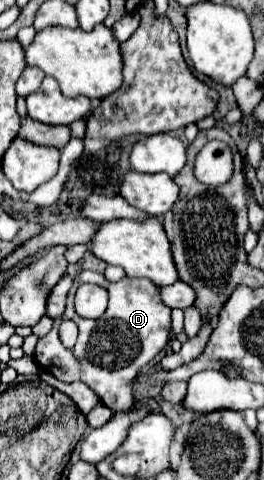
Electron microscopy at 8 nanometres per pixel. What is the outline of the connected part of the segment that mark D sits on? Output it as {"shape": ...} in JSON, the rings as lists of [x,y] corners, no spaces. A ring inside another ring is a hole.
{"shape":[[[81,270],[75,276],[73,288],[69,290],[63,320],[73,320],[79,326],[77,344],[73,348],[65,348],[61,344],[57,334],[61,318],[57,318],[51,332],[37,342],[33,354],[35,362],[61,382],[85,382],[113,412],[133,408],[133,380],[137,378],[141,368],[147,366],[169,342],[171,308],[161,304],[159,288],[149,278],[125,278],[119,282],[109,282],[103,274],[97,274],[93,270]],[[85,282],[95,282],[109,292],[109,306],[105,314],[97,320],[77,316],[73,308],[75,290]]]}

